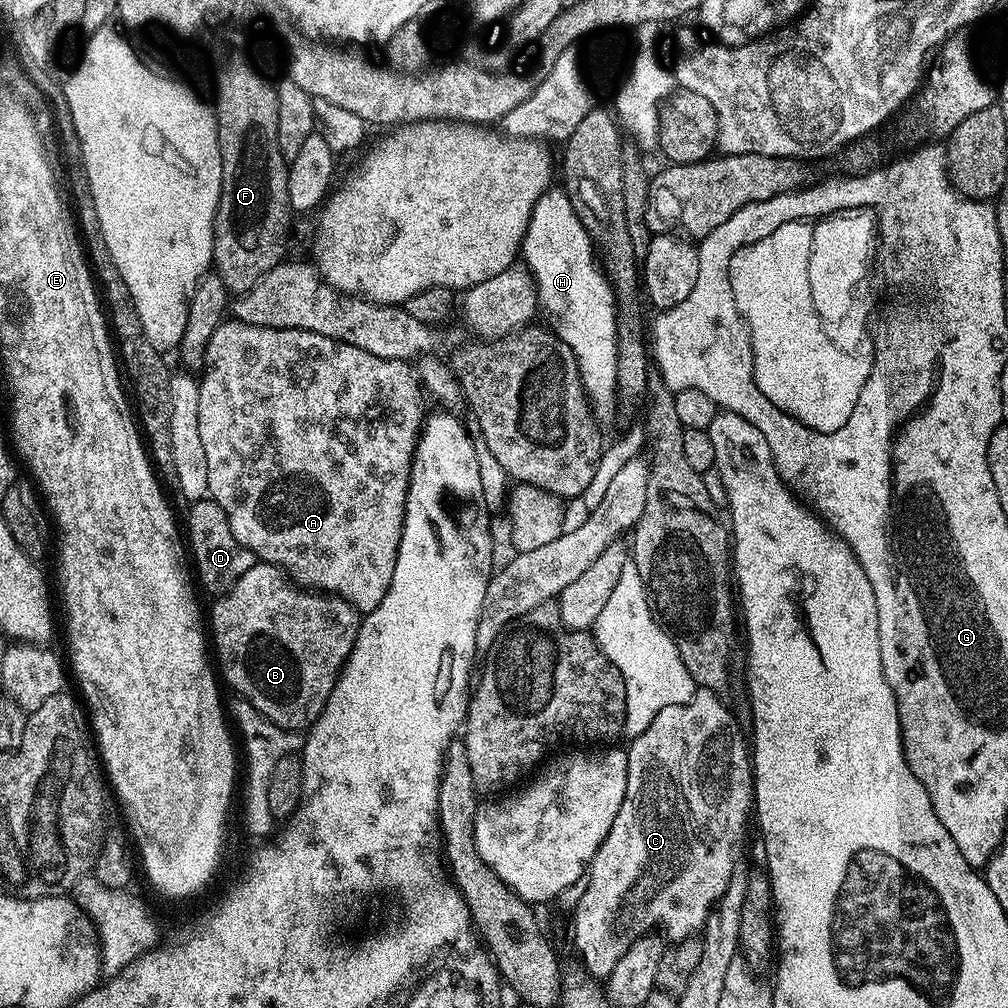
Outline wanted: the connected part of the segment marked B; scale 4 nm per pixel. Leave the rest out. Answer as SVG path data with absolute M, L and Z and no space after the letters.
M257 562L231 591L217 599L220 601L212 608L210 640L216 643L214 656L220 659L219 675L240 695L237 697L253 704L260 715L279 728L307 730L323 714L356 644L358 612L347 600L336 598L331 604L327 595L304 593L295 582L279 564Z

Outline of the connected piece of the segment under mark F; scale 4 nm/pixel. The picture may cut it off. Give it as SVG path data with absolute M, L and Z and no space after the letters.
M248 68L220 76L220 128L248 128L248 132L236 132L236 136L220 132L220 136L224 136L227 161L222 166L222 190L220 204L216 208L212 259L215 271L232 294L248 292L282 260L278 248L285 245L290 232L288 223L294 219L288 189L289 161L276 152L276 96L272 96L272 88L268 88L271 82L264 84L264 74L248 72Z

